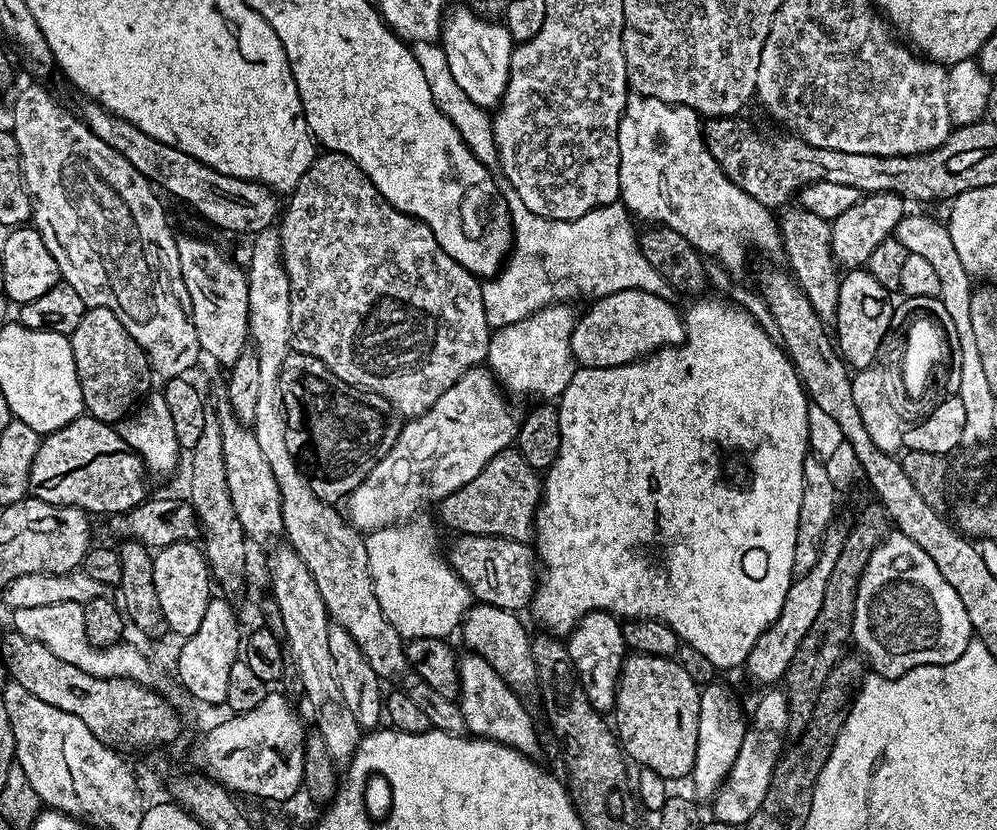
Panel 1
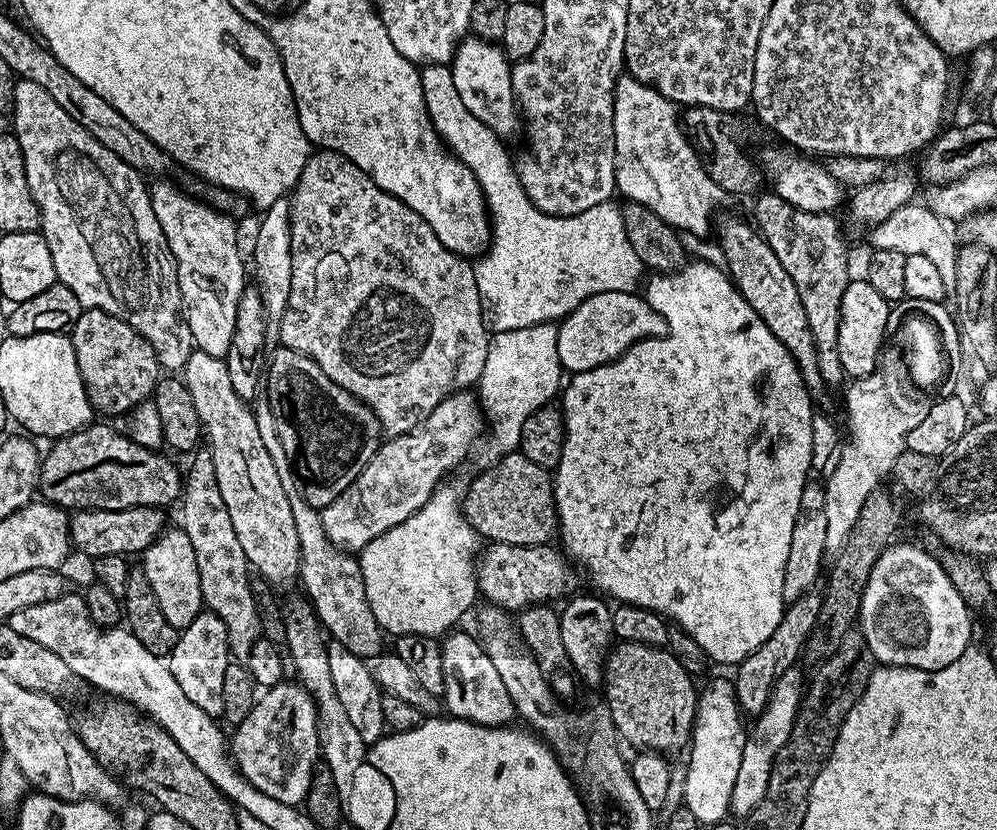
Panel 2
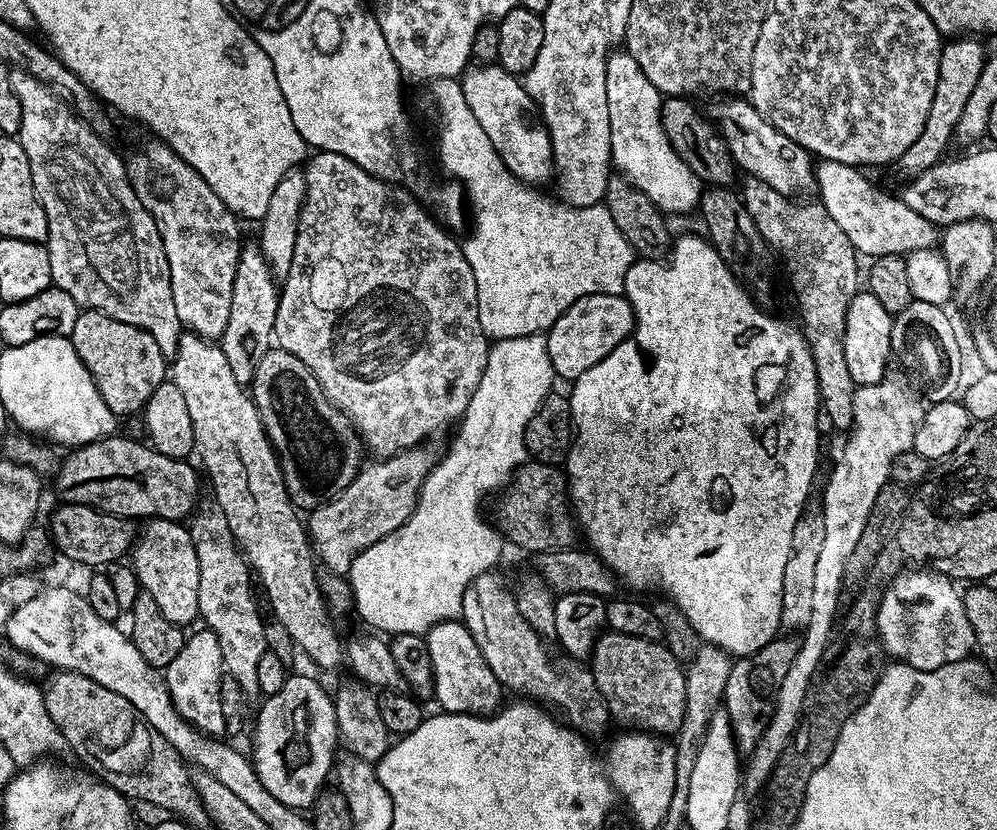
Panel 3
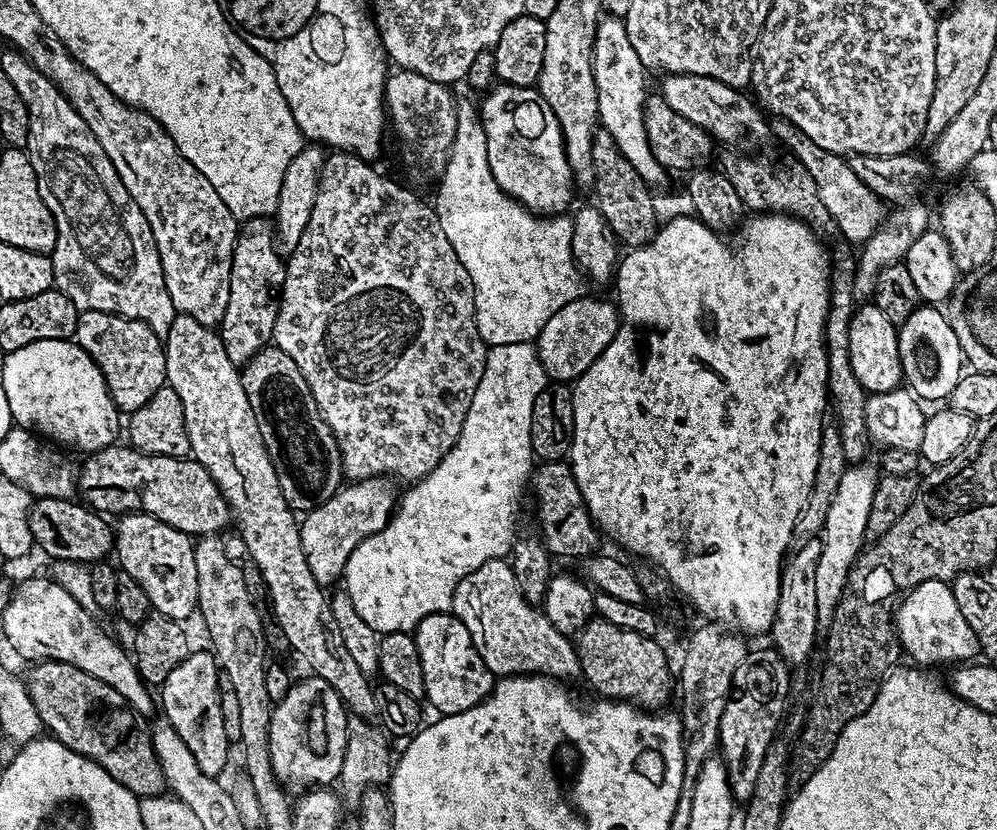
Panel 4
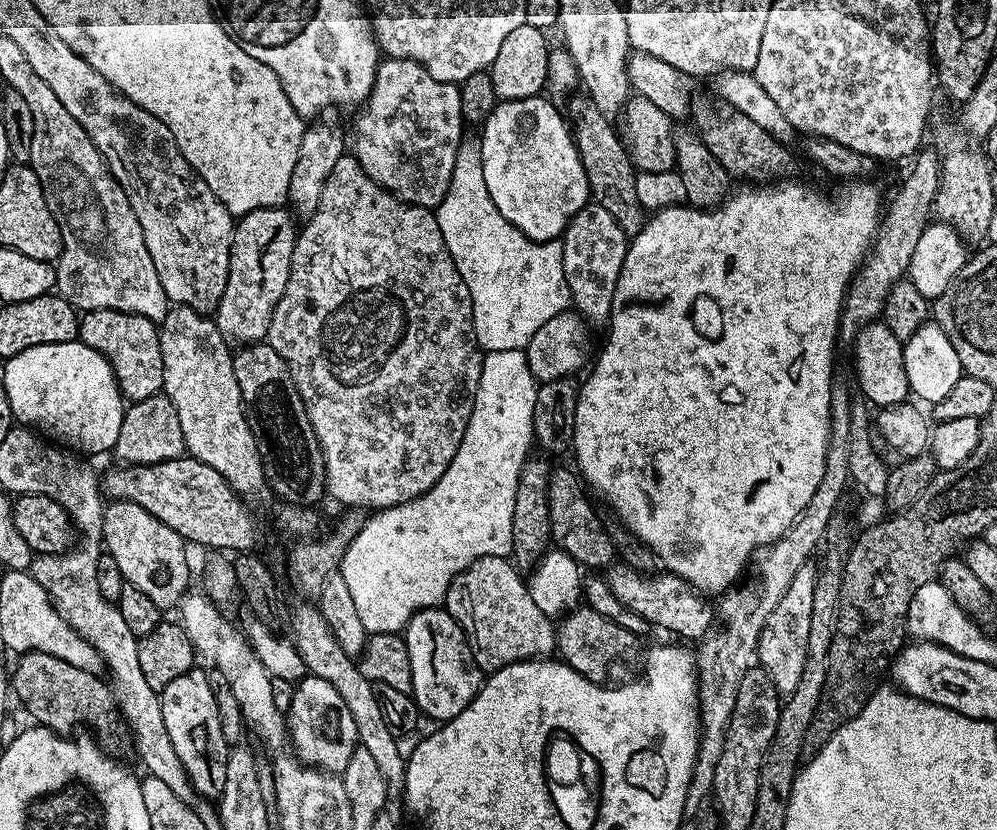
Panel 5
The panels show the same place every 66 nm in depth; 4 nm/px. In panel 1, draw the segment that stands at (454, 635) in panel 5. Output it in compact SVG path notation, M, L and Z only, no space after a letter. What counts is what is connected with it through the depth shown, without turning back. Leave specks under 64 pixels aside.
M464 654L460 662L460 695L458 703L462 710L464 727L473 737L493 740L510 746L524 756L539 757L540 736L536 733L536 724L530 713L520 701L521 693L509 686L486 662L486 658L475 654Z

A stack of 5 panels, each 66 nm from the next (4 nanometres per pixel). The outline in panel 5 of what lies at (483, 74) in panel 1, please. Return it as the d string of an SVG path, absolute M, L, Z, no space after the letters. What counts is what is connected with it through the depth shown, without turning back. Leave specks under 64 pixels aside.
M538 95L531 96L525 100L499 101L482 125L482 131L484 131L484 133L482 133L481 136L478 136L480 153L482 154L482 176L486 178L486 190L490 190L490 198L494 198L494 204L498 206L498 210L502 216L509 220L509 222L511 222L521 234L526 238L530 238L537 242L555 240L563 237L564 230L574 218L574 214L578 214L578 210L582 210L588 205L588 203L590 203L586 170L582 166L580 155L576 149L573 129L570 127L569 121L566 119L565 113L563 111L560 113L550 101L544 99L545 97L543 95Z

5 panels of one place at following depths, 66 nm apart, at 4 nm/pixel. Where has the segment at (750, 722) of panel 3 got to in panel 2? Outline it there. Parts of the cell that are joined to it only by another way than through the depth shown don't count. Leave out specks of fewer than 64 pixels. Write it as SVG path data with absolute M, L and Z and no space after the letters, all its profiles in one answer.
M813 590L807 592L802 599L787 605L784 609L782 622L778 622L778 628L774 630L774 634L770 634L770 638L766 638L766 642L762 642L762 646L753 648L750 655L735 669L736 696L742 713L761 713L770 702L771 692L782 674L790 670L791 667L797 666L800 651L803 648L805 651L812 631L816 629L816 619L820 613L821 601L821 593Z

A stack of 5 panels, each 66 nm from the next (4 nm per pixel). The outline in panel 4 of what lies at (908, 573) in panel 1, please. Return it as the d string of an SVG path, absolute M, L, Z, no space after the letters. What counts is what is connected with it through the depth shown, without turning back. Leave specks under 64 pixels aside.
M927 580L907 589L903 596L904 601L894 608L894 631L899 647L904 647L917 660L913 660L917 665L951 665L971 661L975 657L972 655L977 655L974 630L970 630L966 618L962 618L962 610L958 610L958 602L954 602L952 589L945 581Z

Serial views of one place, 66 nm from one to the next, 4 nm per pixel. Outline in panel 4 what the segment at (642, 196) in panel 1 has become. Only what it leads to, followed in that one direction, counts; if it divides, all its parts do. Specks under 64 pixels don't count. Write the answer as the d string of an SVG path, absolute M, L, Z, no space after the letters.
M604 18L596 25L596 40L592 44L592 69L594 82L598 90L598 108L600 110L599 127L609 132L618 142L618 150L638 170L645 184L660 186L666 175L666 169L654 158L648 145L646 122L644 121L644 102L650 95L650 89L644 85L646 69L642 58L638 58L630 38L626 34L623 19Z

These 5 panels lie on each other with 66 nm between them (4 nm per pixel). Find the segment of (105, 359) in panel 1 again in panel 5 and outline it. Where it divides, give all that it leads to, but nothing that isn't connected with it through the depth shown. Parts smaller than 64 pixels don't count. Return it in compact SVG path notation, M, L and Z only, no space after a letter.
M94 308L79 317L78 339L90 350L98 350L114 370L114 378L125 401L131 402L157 395L164 387L164 363L157 321L138 314L109 308Z

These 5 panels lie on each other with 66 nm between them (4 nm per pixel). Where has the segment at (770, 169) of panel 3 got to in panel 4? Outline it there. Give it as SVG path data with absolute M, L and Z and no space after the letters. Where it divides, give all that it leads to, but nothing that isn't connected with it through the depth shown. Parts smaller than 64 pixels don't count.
M668 74L661 80L664 81L658 92L664 97L666 104L709 132L713 141L740 144L744 140L744 128L760 128L764 124L765 113L757 106L753 97L747 91L726 86L726 82L718 82L714 78L698 74Z

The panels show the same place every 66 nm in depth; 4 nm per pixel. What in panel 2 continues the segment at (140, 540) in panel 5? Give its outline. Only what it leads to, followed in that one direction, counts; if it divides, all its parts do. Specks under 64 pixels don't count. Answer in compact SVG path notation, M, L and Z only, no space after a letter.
M169 527L142 554L142 567L150 582L154 594L158 597L158 606L166 614L166 622L178 630L190 626L194 618L204 608L202 582L198 576L198 561L194 558L194 545L186 538L183 528Z

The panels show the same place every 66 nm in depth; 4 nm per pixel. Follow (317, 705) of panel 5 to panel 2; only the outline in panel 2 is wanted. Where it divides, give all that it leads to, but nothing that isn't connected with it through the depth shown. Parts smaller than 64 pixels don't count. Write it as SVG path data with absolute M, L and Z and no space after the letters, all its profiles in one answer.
M281 682L267 689L257 699L254 710L246 714L246 718L230 736L230 751L232 759L239 766L240 772L250 782L250 786L258 786L262 794L270 794L270 798L278 798L278 802L303 805L310 790L311 778L315 774L320 751L320 719L316 713L316 704L312 696L298 682Z

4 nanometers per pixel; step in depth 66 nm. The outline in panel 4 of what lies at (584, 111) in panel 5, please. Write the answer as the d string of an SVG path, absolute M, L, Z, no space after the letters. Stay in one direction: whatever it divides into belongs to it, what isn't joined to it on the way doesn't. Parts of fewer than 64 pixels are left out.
M597 131L592 153L596 174L595 207L600 209L600 213L604 215L606 222L614 230L617 241L621 245L628 244L629 249L634 249L649 244L658 231L658 218L654 214L654 202L652 201L653 189L645 184L638 170L634 170L634 166L626 162L626 158L618 150L618 142L614 142L609 132Z

